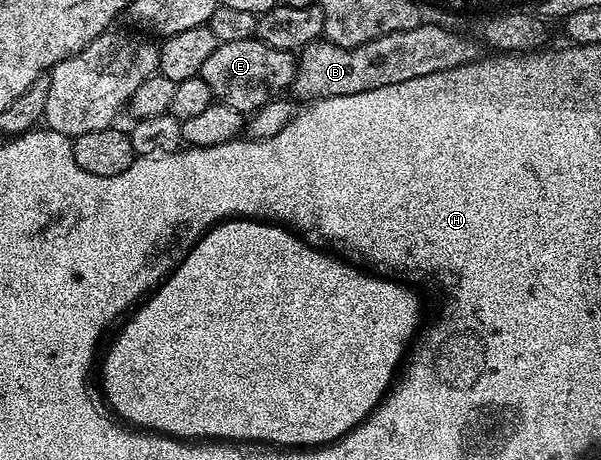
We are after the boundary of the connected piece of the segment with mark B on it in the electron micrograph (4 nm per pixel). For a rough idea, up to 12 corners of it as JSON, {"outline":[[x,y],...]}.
{"outline":[[444,24],[354,48],[299,51],[291,97],[307,104],[479,62]]}

